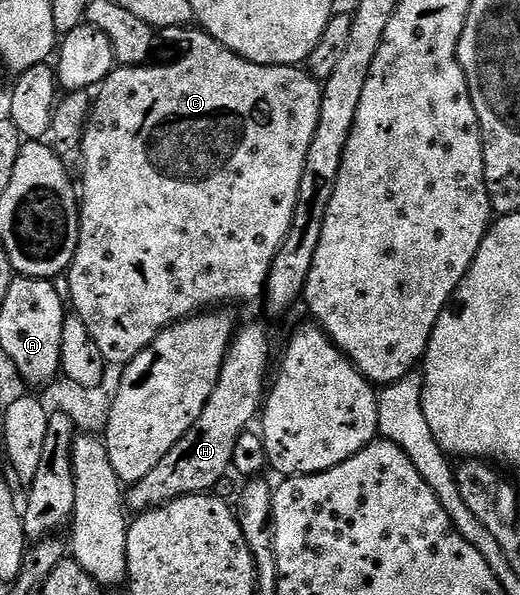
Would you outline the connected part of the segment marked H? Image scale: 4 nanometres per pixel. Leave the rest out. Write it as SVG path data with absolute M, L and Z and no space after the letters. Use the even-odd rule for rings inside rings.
M247 324L244 328L242 325L231 338L217 386L213 394L209 394L201 418L189 426L181 442L177 442L177 446L173 446L173 450L169 450L169 454L165 454L145 478L141 478L141 482L126 489L125 504L132 513L160 508L182 496L201 496L218 489L215 487L222 482L223 475L232 471L233 446L237 444L237 438L254 425L251 424L254 420L256 423L265 403L265 389L269 384L267 367L270 364L271 340L266 330L259 324Z

